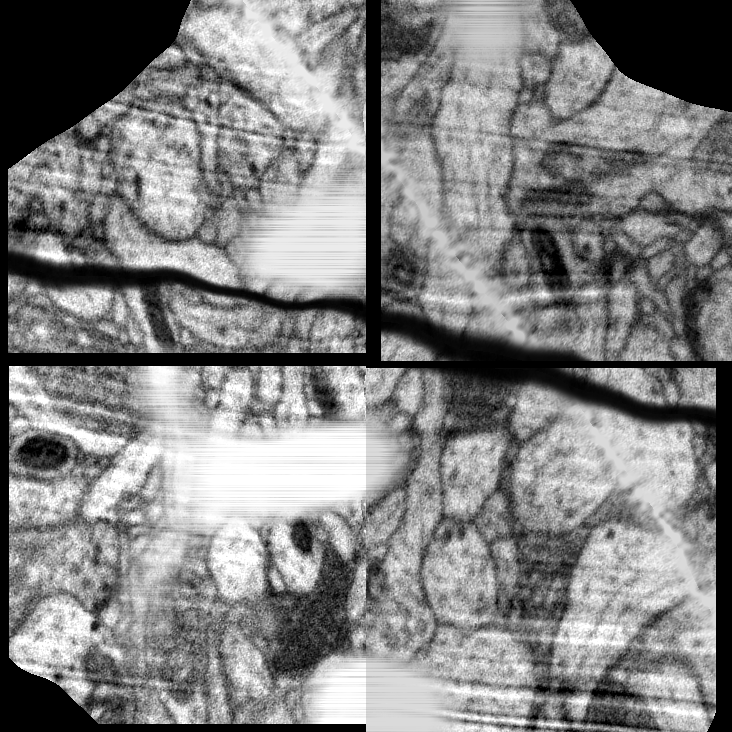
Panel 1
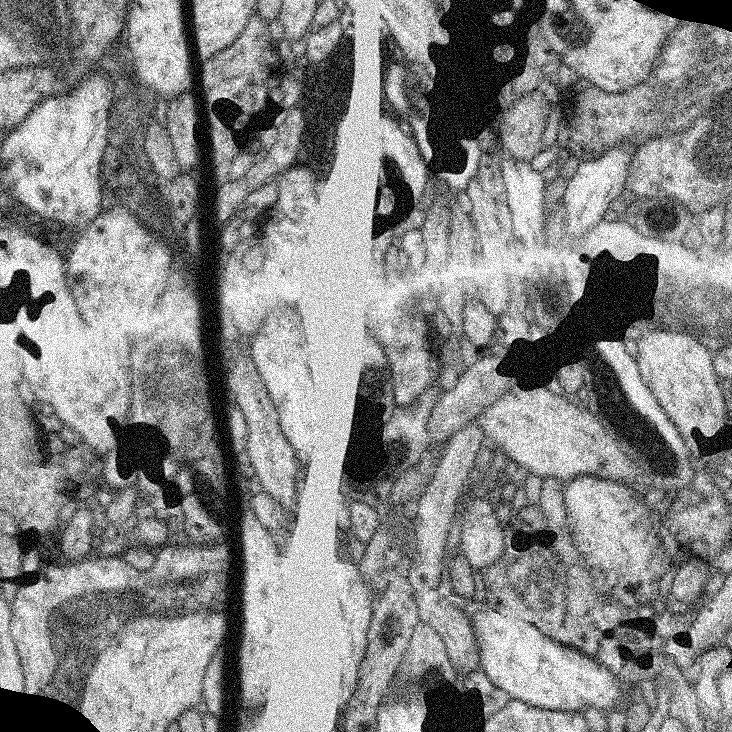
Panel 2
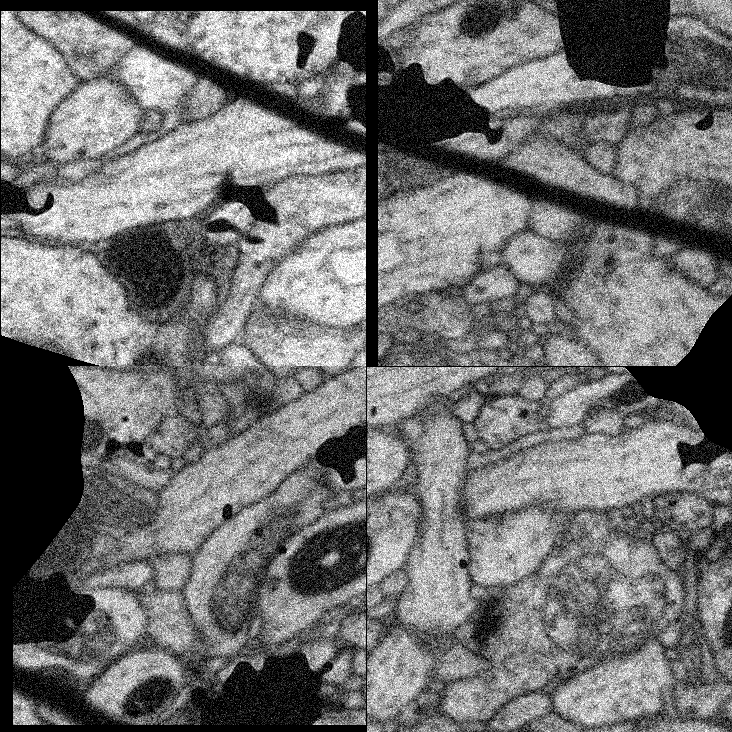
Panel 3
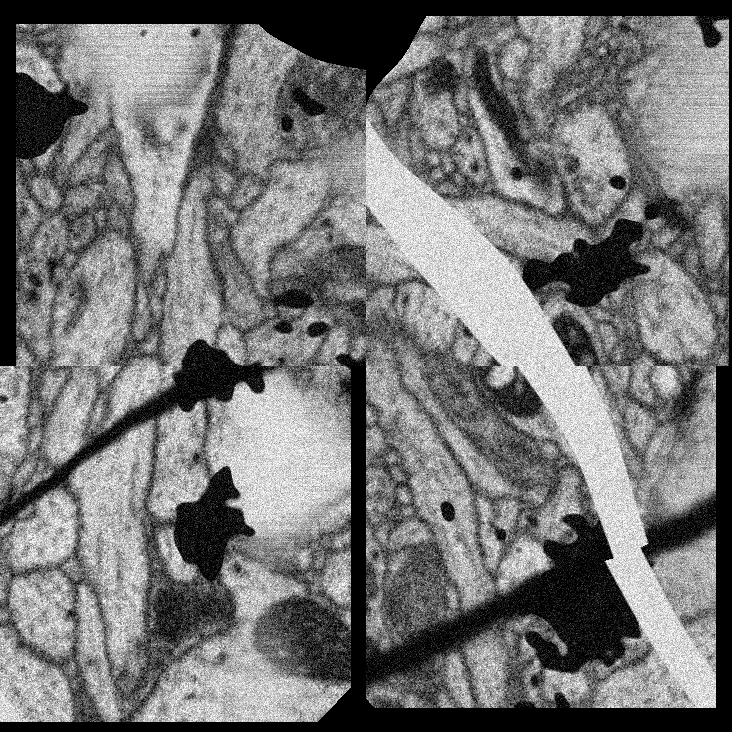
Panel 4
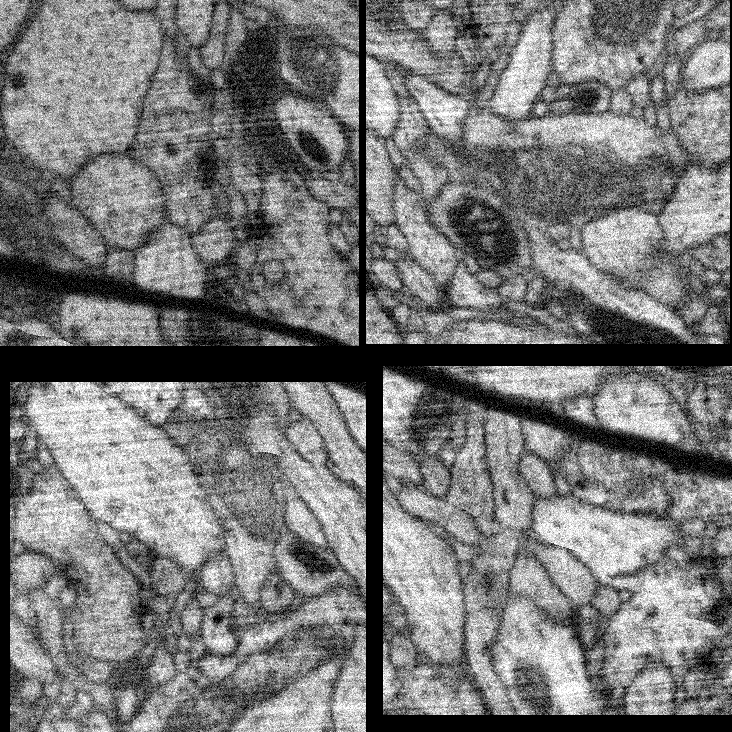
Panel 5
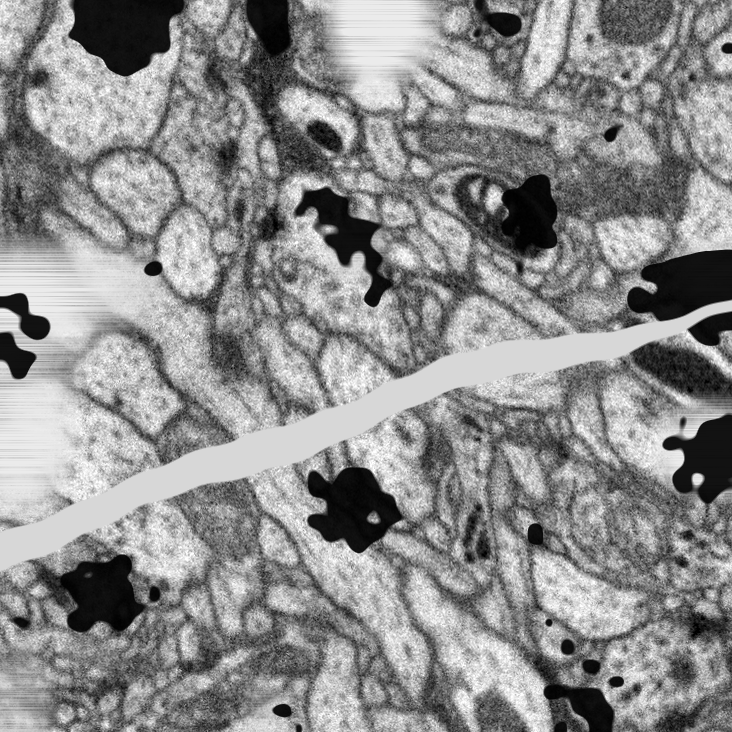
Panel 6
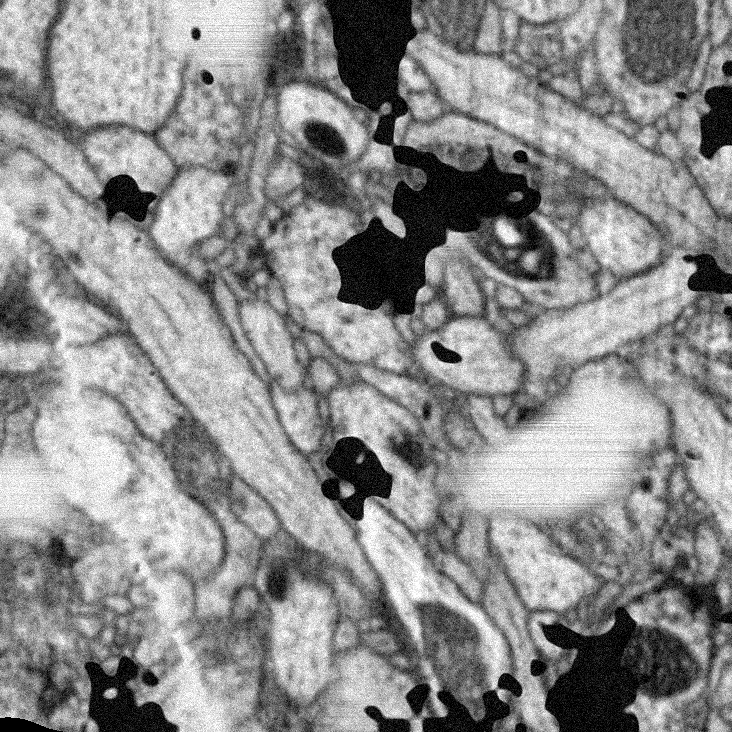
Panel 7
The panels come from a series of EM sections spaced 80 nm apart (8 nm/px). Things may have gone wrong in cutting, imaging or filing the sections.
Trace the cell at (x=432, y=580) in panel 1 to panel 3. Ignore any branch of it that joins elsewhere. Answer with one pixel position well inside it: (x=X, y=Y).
(x=98, y=114)

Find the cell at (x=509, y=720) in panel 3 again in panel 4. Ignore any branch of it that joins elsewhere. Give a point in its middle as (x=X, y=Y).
(x=46, y=191)

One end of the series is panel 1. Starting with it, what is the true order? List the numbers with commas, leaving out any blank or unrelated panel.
1, 2, 5, 6, 4, 7, 3

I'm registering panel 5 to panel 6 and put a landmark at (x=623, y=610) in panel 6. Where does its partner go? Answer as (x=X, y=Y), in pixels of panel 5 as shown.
(x=625, y=543)

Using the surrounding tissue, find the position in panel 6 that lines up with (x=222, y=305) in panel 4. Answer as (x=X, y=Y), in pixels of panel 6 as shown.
(x=313, y=578)

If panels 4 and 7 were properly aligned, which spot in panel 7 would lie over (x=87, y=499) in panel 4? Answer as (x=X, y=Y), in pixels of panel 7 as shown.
(x=180, y=294)

